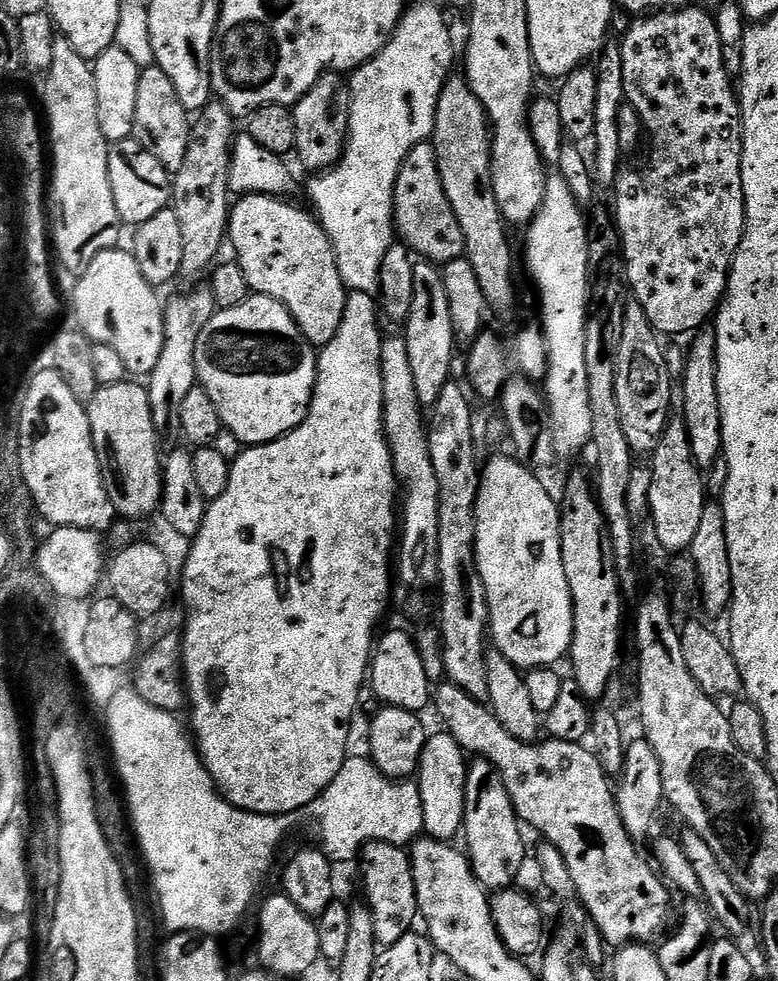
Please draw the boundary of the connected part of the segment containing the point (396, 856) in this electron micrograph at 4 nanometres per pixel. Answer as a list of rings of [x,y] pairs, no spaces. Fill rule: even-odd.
[[[372,841],[371,844],[364,845],[362,849],[362,860],[364,856],[364,892],[368,895],[366,907],[372,913],[374,922],[374,934],[376,943],[380,946],[387,946],[398,942],[413,927],[412,923],[417,923],[418,909],[416,906],[416,887],[414,886],[414,874],[412,873],[412,863],[410,856],[403,847],[387,844],[386,842]]]

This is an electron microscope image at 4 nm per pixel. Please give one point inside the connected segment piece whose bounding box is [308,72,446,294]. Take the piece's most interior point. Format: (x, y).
(387, 115)

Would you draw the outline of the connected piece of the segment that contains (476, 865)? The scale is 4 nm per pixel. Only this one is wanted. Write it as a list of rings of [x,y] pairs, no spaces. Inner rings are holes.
[[[475,759],[468,768],[465,788],[463,835],[472,872],[488,890],[511,889],[524,862],[524,842],[519,816],[510,802],[500,773],[488,760]]]

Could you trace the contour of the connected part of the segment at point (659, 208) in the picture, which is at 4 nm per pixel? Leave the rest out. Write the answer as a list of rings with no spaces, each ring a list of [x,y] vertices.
[[[685,6],[683,8],[676,9],[680,16],[678,16],[674,10],[660,10],[655,14],[645,15],[628,33],[622,37],[622,64],[624,66],[624,78],[625,78],[625,97],[627,103],[631,106],[636,113],[640,116],[643,127],[652,135],[652,168],[648,168],[645,172],[628,172],[626,171],[616,180],[614,184],[614,191],[616,190],[616,208],[614,207],[614,219],[615,225],[619,229],[620,238],[623,245],[623,259],[626,265],[626,284],[627,287],[632,287],[631,295],[634,297],[637,304],[639,304],[641,310],[644,311],[645,316],[648,318],[648,323],[657,333],[663,334],[665,332],[668,336],[680,336],[683,332],[689,332],[689,334],[695,333],[697,330],[703,329],[704,324],[713,319],[714,313],[717,311],[718,305],[723,301],[725,292],[728,291],[728,274],[732,267],[733,260],[736,259],[736,252],[740,248],[740,243],[744,241],[744,186],[742,184],[742,156],[744,154],[744,129],[742,127],[742,117],[740,114],[740,102],[738,99],[737,89],[734,87],[733,77],[730,75],[727,62],[725,60],[725,44],[719,34],[719,26],[716,22],[713,22],[713,13],[706,12],[700,8],[691,8],[691,6]]]

